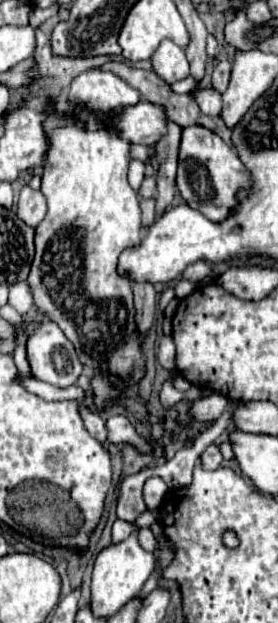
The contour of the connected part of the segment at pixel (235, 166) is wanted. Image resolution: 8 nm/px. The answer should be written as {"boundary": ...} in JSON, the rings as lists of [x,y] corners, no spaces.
{"boundary":[[[189,126],[181,134],[181,148],[179,148],[179,168],[177,168],[177,188],[183,200],[205,214],[211,222],[223,222],[237,212],[241,206],[239,192],[251,190],[253,178],[237,152],[233,152],[217,134],[203,126]]]}

